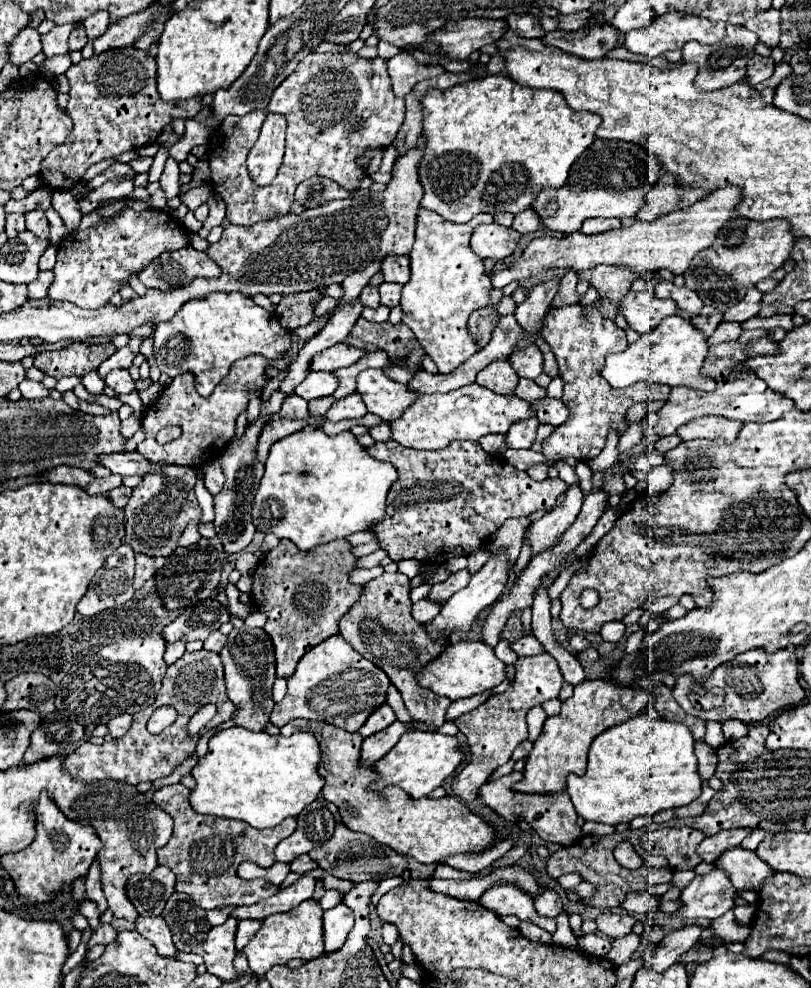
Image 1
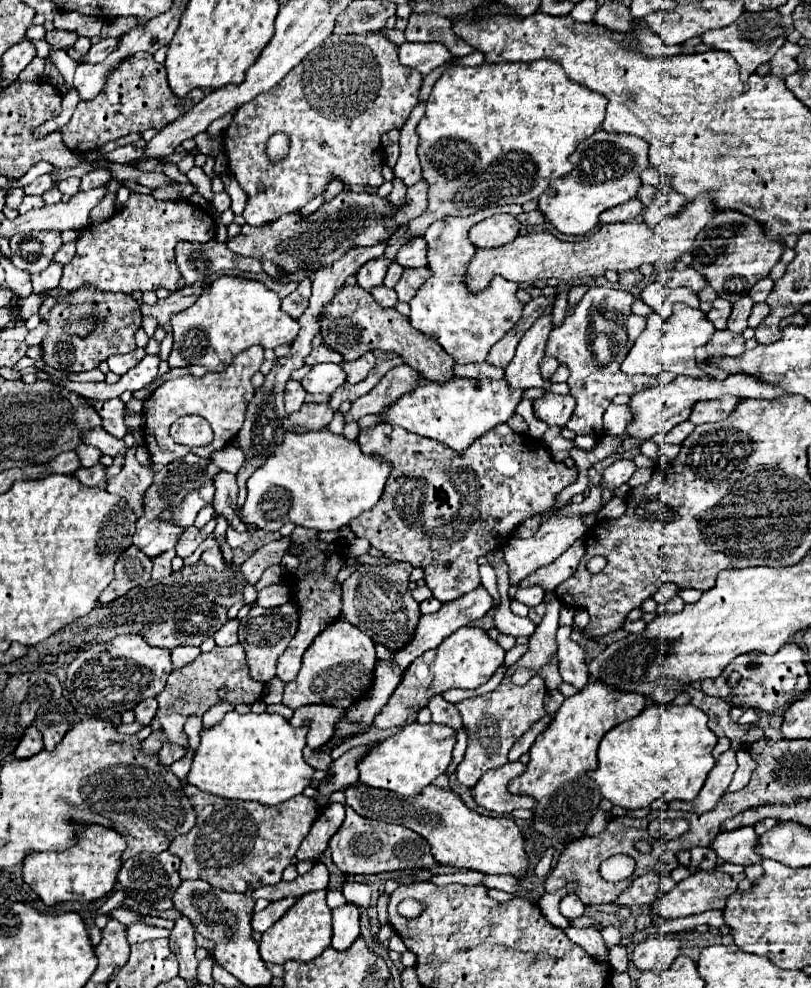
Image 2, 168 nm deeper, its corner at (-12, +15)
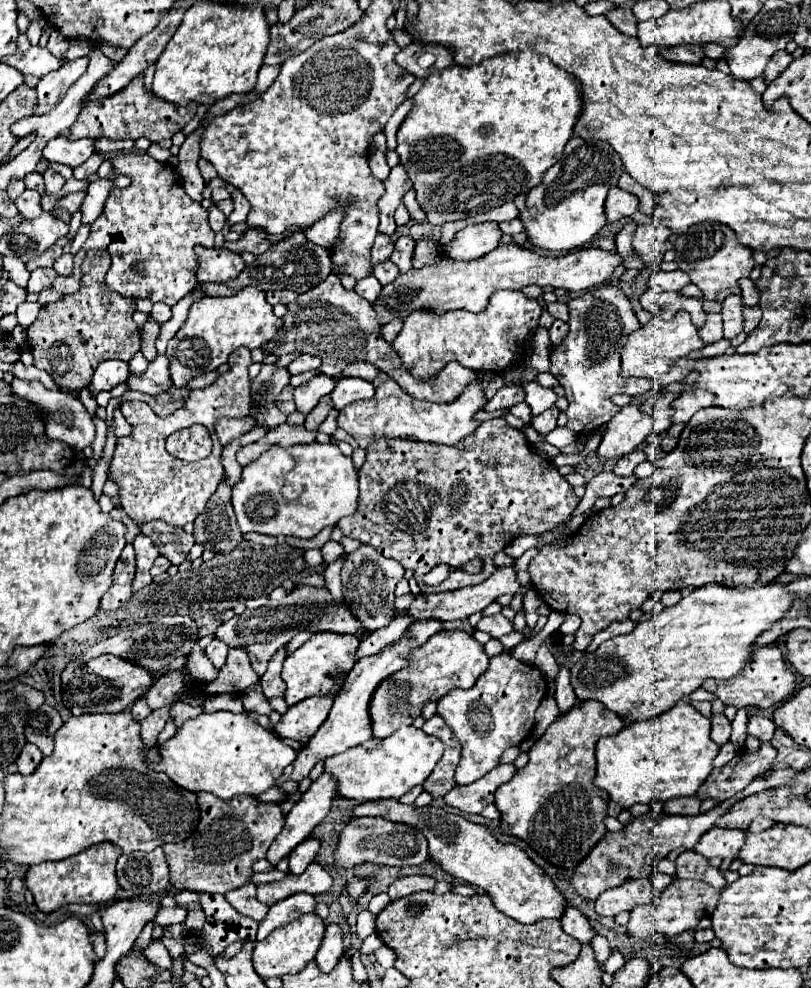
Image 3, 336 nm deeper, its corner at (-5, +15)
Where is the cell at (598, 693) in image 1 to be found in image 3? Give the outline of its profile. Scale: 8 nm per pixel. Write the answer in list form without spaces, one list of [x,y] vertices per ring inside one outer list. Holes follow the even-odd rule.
[[[585,701],[581,705],[577,703],[569,713],[561,715],[545,731],[545,735],[537,739],[537,743],[529,751],[529,763],[523,769],[519,769],[509,783],[503,783],[495,791],[495,807],[499,807],[501,813],[501,831],[505,835],[513,835],[529,843],[529,847],[537,851],[551,865],[563,869],[575,869],[575,865],[579,865],[579,861],[583,861],[583,857],[587,857],[587,853],[591,853],[591,849],[607,833],[605,817],[607,817],[609,797],[607,793],[603,793],[593,785],[595,745],[601,737],[617,735],[623,727],[625,727],[623,719],[619,719],[619,715],[605,709],[605,705],[597,701]]]

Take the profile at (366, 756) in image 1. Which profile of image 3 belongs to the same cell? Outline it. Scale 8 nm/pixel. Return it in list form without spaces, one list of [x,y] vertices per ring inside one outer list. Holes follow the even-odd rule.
[[[321,773],[321,777],[311,783],[309,791],[301,795],[299,803],[295,803],[293,811],[285,819],[283,831],[267,851],[265,859],[273,867],[277,867],[281,859],[289,857],[289,853],[309,837],[313,827],[323,821],[323,817],[329,813],[335,795],[337,795],[335,781],[327,773]]]

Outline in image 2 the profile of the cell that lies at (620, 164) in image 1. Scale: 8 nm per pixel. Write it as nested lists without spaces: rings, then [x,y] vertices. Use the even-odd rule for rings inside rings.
[[[596,131],[582,141],[572,155],[574,169],[566,177],[550,181],[546,193],[538,199],[538,209],[558,231],[566,235],[586,235],[598,225],[598,215],[602,211],[636,199],[642,187],[640,173],[650,165],[648,147],[646,141],[634,135]]]

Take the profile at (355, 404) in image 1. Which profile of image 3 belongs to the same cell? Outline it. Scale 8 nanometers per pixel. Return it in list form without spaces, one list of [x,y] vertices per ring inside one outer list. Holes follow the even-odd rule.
[[[339,377],[335,391],[331,393],[331,399],[337,409],[343,409],[347,403],[353,403],[359,399],[371,399],[373,395],[375,395],[373,383],[363,381],[359,377]]]

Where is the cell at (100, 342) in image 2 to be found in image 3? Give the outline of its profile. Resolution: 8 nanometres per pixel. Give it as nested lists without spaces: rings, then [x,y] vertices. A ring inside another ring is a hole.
[[[91,251],[83,261],[83,289],[65,295],[61,301],[42,306],[35,323],[27,327],[27,343],[33,353],[33,365],[47,371],[65,391],[81,391],[101,361],[131,361],[141,347],[141,331],[133,321],[135,301],[107,289],[105,275],[111,267],[107,251]]]

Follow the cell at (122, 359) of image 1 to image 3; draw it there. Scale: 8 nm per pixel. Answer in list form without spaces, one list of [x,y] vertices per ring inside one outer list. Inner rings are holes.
[[[103,361],[89,385],[91,397],[97,397],[101,391],[111,391],[113,387],[125,383],[129,377],[129,367],[123,361]]]

